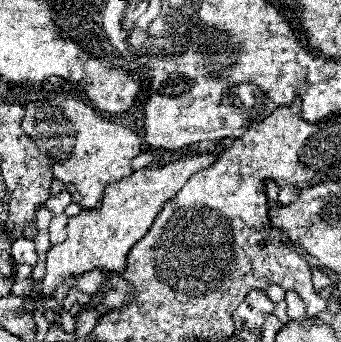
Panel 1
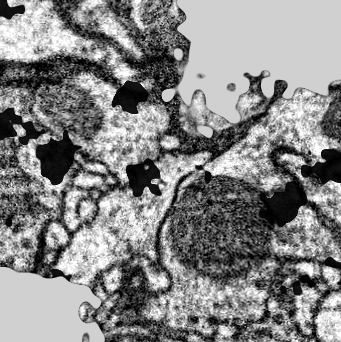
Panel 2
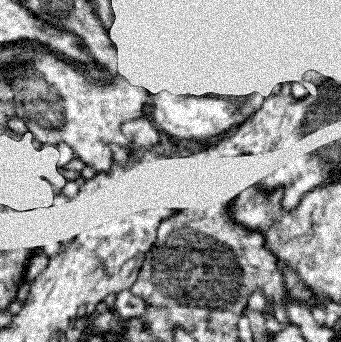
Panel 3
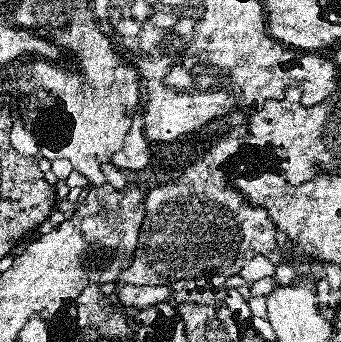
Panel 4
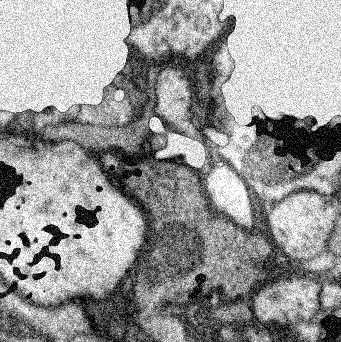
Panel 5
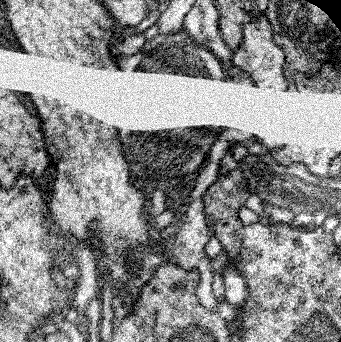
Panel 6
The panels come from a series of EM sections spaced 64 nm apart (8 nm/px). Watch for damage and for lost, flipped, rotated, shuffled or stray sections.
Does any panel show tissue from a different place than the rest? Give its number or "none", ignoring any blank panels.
5

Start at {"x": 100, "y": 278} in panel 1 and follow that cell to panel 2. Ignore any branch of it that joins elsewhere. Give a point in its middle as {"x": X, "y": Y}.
{"x": 112, "y": 281}

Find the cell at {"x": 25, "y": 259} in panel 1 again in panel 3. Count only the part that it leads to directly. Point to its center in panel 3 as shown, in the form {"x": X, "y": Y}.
{"x": 39, "y": 261}

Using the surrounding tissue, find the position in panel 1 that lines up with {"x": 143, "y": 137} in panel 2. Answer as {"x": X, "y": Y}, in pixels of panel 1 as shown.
{"x": 112, "y": 153}

